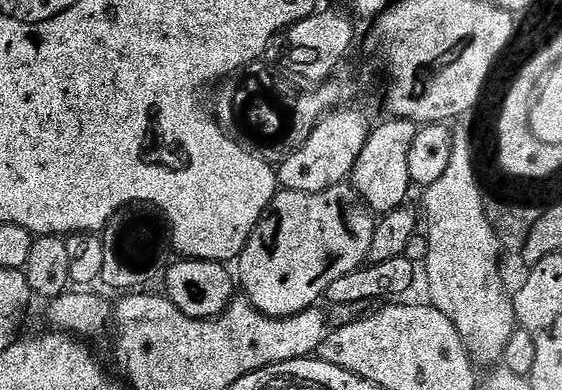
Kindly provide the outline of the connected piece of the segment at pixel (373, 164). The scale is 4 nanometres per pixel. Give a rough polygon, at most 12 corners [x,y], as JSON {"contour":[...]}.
{"contour":[[385,119],[350,177],[373,212],[405,203],[418,127]]}

